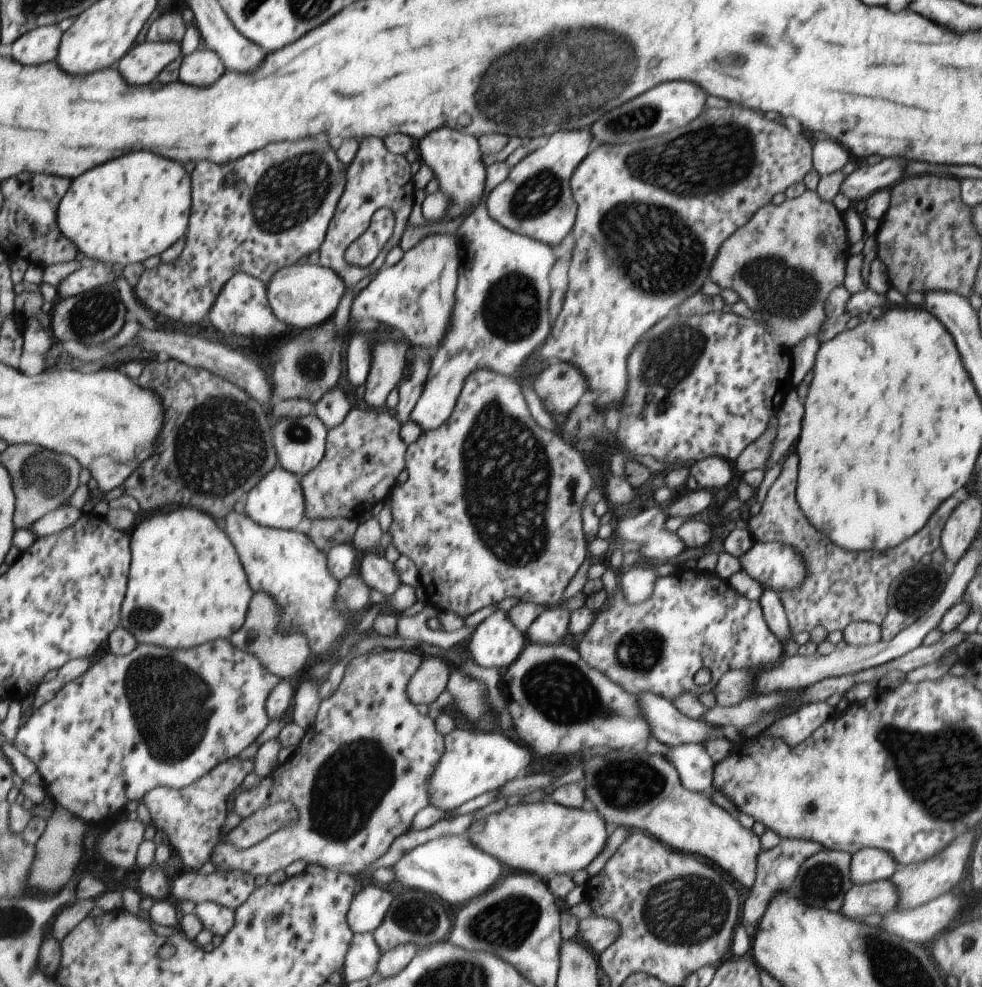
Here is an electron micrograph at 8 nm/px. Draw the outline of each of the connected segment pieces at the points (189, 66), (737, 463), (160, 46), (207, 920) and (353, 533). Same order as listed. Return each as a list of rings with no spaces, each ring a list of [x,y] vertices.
[[[203,48],[183,58],[179,74],[185,84],[211,86],[225,74],[225,70],[222,58],[213,50]]]
[[[776,416],[771,418],[766,432],[759,436],[758,440],[751,443],[739,456],[734,460],[733,466],[739,472],[739,476],[754,469],[763,469],[765,462],[770,454],[770,447],[774,435],[776,434]]]
[[[144,41],[119,62],[119,72],[129,84],[145,86],[157,80],[157,76],[181,56],[177,41]]]
[[[212,901],[197,903],[193,912],[203,922],[204,929],[222,938],[233,929],[236,922],[235,910]]]
[[[318,519],[311,521],[307,535],[320,550],[329,554],[335,546],[355,543],[360,524],[350,519]]]

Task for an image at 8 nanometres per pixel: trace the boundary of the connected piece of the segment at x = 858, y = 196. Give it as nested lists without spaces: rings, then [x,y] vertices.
[[[883,158],[874,166],[859,166],[841,182],[839,193],[847,196],[852,204],[867,199],[876,191],[881,191],[899,177],[904,177],[901,164],[897,164],[893,158]]]

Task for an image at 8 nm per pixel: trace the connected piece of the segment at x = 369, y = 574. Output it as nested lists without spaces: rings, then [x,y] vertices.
[[[379,551],[363,553],[359,573],[369,588],[373,588],[385,597],[395,593],[401,586],[394,564],[387,562]]]

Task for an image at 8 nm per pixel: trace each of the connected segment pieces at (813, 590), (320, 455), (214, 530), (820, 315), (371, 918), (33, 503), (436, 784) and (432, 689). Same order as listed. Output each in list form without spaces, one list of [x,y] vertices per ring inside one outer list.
[[[791,450],[782,462],[779,476],[769,486],[761,510],[746,520],[746,529],[754,541],[789,544],[802,554],[806,563],[807,577],[804,584],[796,590],[784,591],[778,595],[791,636],[803,631],[809,633],[815,626],[823,626],[827,633],[843,631],[851,623],[858,621],[881,626],[888,610],[887,592],[891,582],[901,572],[915,567],[923,555],[931,555],[939,548],[944,523],[958,507],[958,501],[951,497],[941,502],[923,529],[898,547],[883,553],[847,552],[822,536],[798,508],[797,475],[797,454]]]
[[[314,412],[306,418],[282,419],[275,423],[274,444],[278,453],[279,464],[288,472],[305,477],[314,471],[326,459],[329,430]]]
[[[194,507],[159,512],[135,526],[131,538],[133,566],[122,605],[121,626],[125,626],[139,644],[151,642],[175,650],[187,650],[205,642],[229,639],[243,628],[256,592],[225,528],[221,528],[209,514]]]
[[[805,189],[800,196],[797,196],[796,198],[793,199],[785,199],[785,201],[782,204],[779,204],[779,206],[767,204],[762,208],[759,208],[758,211],[756,211],[754,215],[751,216],[751,220],[749,220],[749,222],[747,222],[746,224],[743,224],[743,227],[740,227],[735,233],[731,234],[731,236],[722,244],[722,247],[718,249],[718,255],[715,256],[715,261],[711,266],[710,276],[708,278],[709,281],[715,283],[721,290],[723,288],[729,288],[735,291],[739,299],[744,303],[744,306],[746,308],[749,308],[749,311],[751,313],[756,313],[757,315],[760,315],[760,318],[764,321],[764,326],[766,330],[773,337],[773,339],[783,347],[786,347],[788,350],[791,350],[793,347],[796,347],[799,343],[802,343],[802,341],[807,337],[815,337],[815,340],[818,342],[817,336],[819,333],[819,326],[821,326],[821,322],[825,320],[825,300],[827,300],[827,296],[829,296],[829,292],[831,292],[833,288],[837,288],[837,286],[842,286],[844,282],[843,274],[845,274],[845,260],[847,260],[847,240],[845,240],[845,234],[843,234],[843,224],[841,224],[841,214],[839,214],[839,212],[835,210],[835,206],[831,202],[823,201],[821,198],[819,198],[818,194],[816,193],[816,190]]]
[[[367,884],[359,890],[351,906],[348,922],[354,933],[371,932],[381,922],[391,905],[391,894],[383,888]]]
[[[19,444],[9,446],[3,454],[3,464],[11,468],[15,476],[15,495],[17,496],[15,525],[17,529],[33,528],[40,519],[52,511],[68,505],[69,498],[81,483],[84,467],[73,456],[51,452],[43,446]]]
[[[455,728],[443,736],[443,740],[445,751],[427,786],[431,804],[442,811],[452,811],[482,793],[496,790],[505,784],[505,780],[509,783],[529,762],[527,750],[511,740],[505,740],[501,734]]]
[[[426,656],[418,671],[410,677],[406,685],[410,704],[427,705],[433,702],[446,688],[451,666],[437,656]]]

